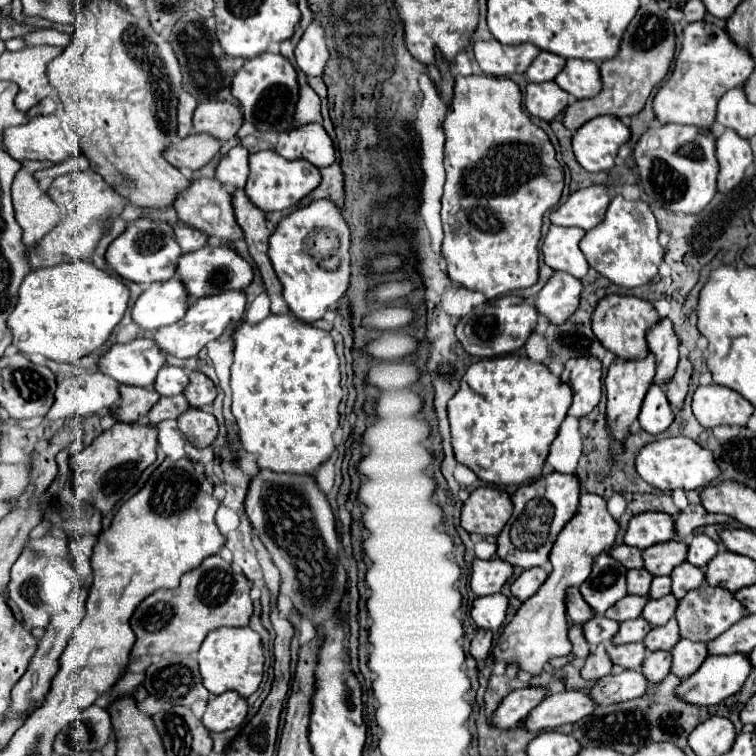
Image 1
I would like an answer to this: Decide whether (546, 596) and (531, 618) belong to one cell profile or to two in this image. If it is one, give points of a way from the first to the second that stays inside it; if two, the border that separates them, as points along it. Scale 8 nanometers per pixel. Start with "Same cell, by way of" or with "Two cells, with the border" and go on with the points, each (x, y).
Same cell, by way of (534, 604)

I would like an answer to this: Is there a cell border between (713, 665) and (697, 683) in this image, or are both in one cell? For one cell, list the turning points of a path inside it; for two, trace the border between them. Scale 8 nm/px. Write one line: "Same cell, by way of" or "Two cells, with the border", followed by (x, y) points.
Same cell, by way of (706, 674)

